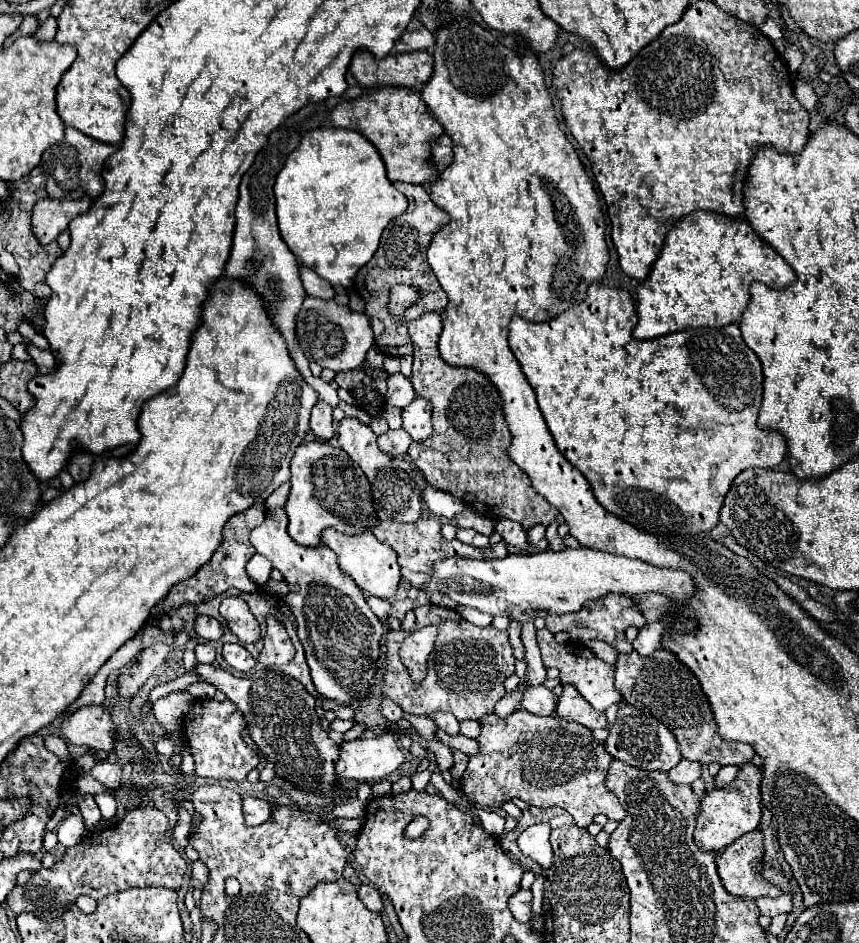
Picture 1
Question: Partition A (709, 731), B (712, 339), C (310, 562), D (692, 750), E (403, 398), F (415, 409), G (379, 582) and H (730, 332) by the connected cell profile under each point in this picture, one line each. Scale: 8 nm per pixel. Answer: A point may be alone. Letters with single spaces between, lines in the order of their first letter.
A D
B H
C
E
F
G

